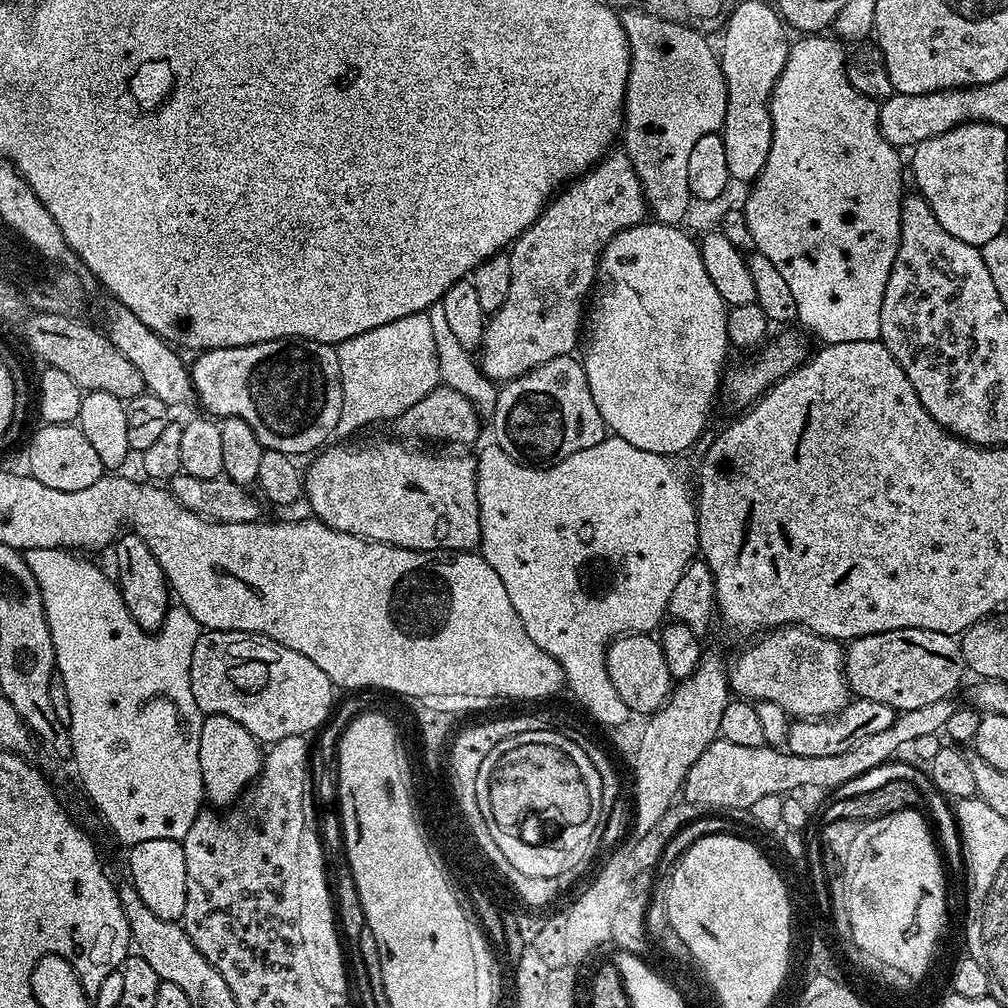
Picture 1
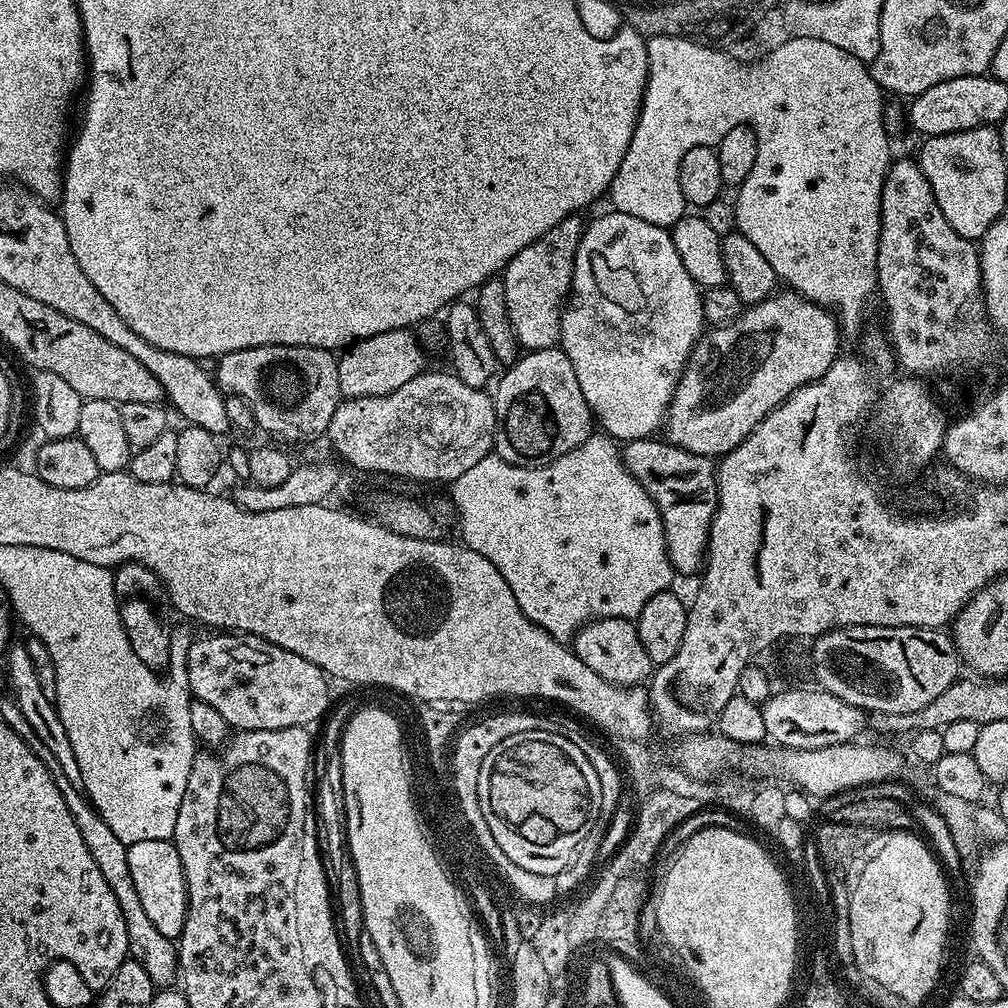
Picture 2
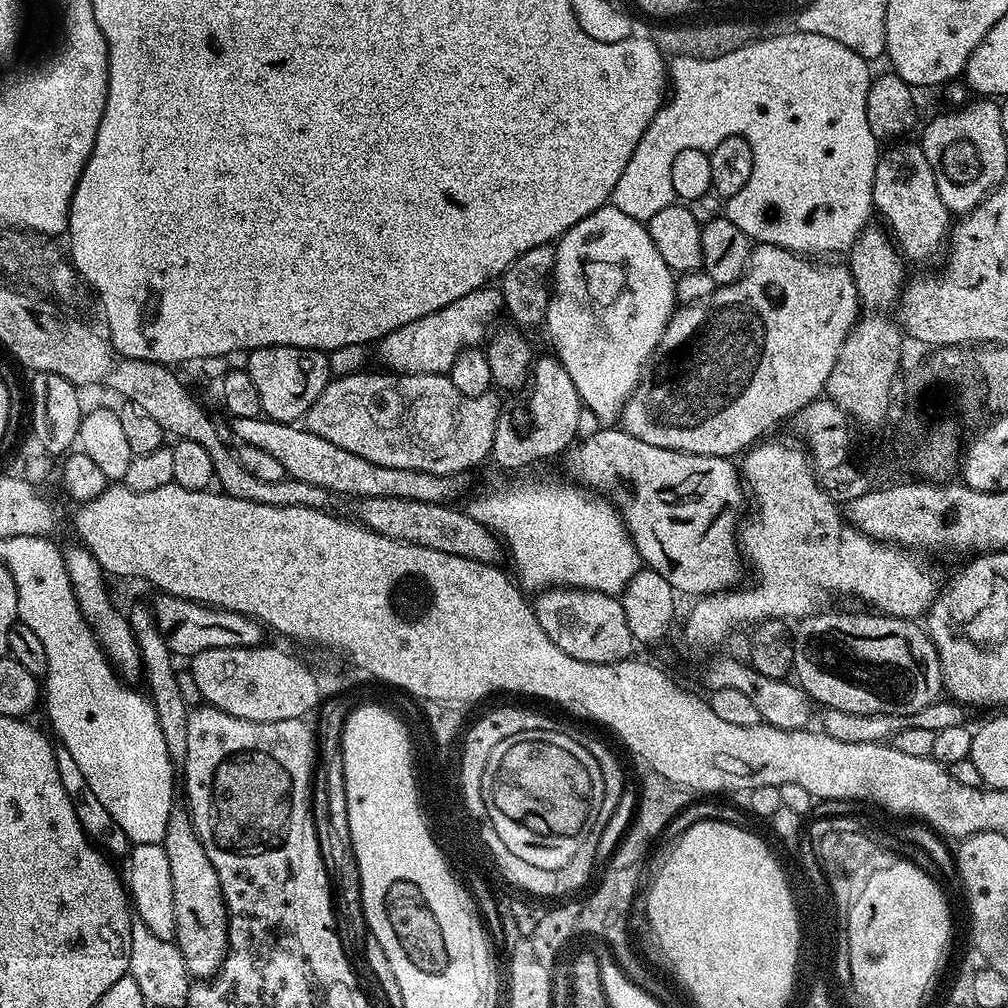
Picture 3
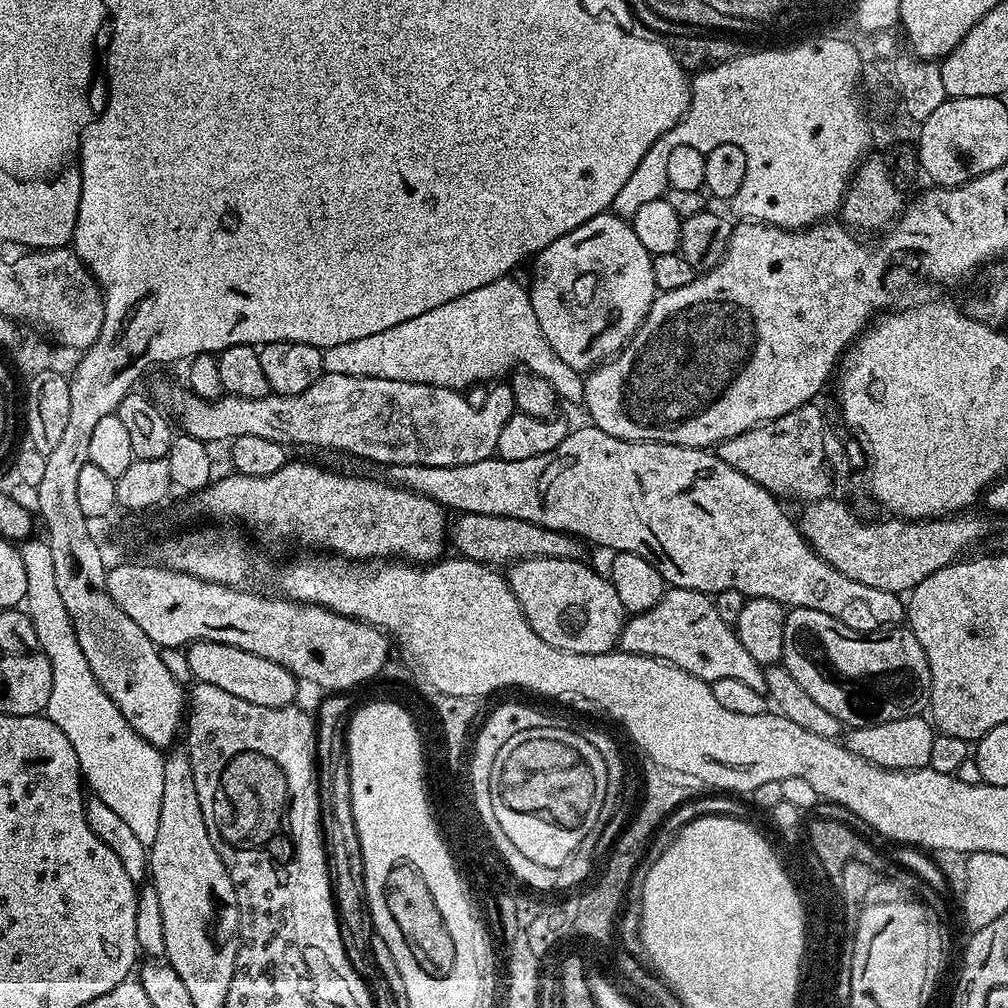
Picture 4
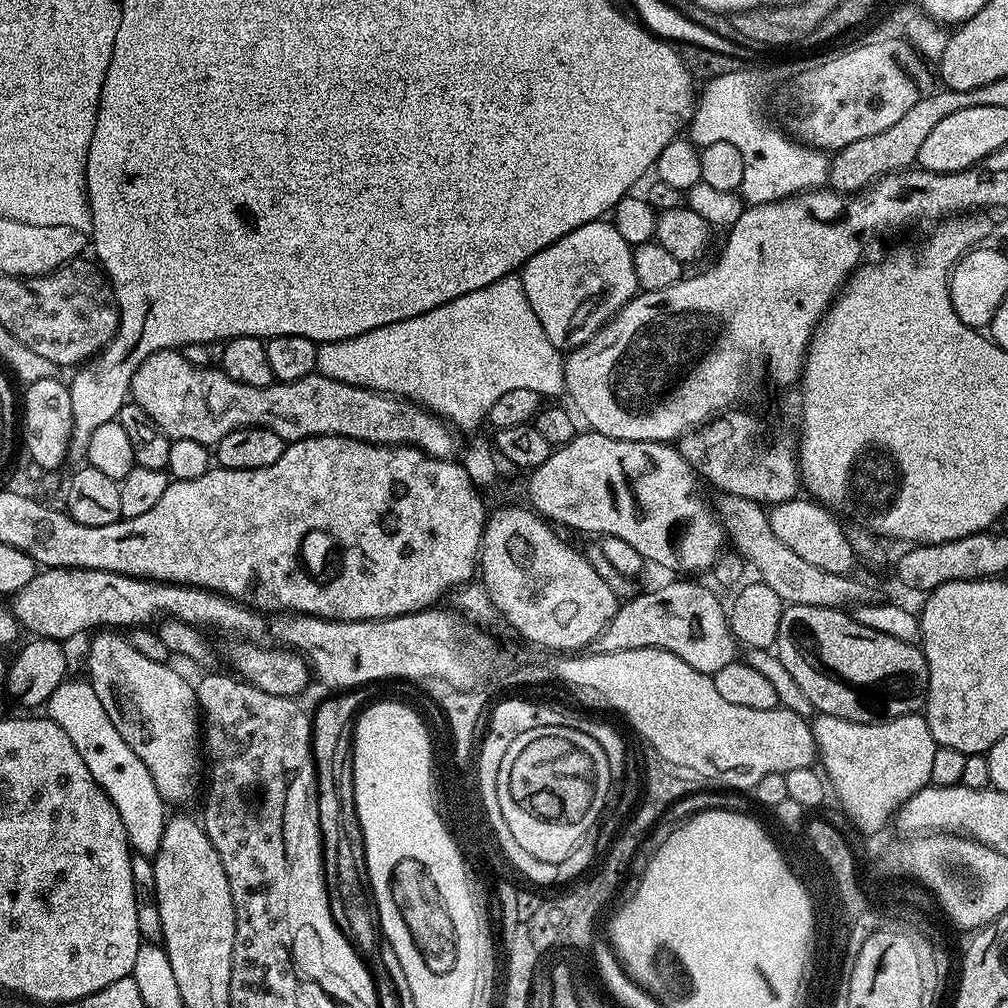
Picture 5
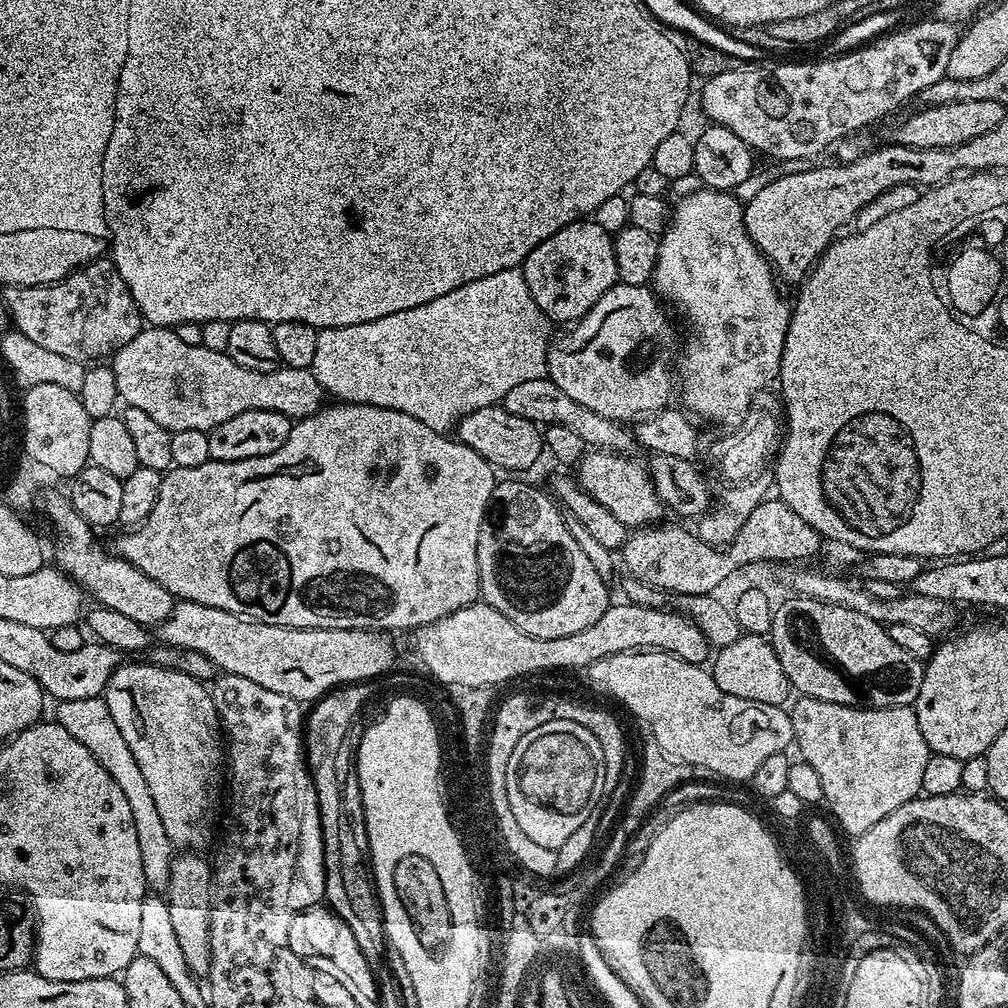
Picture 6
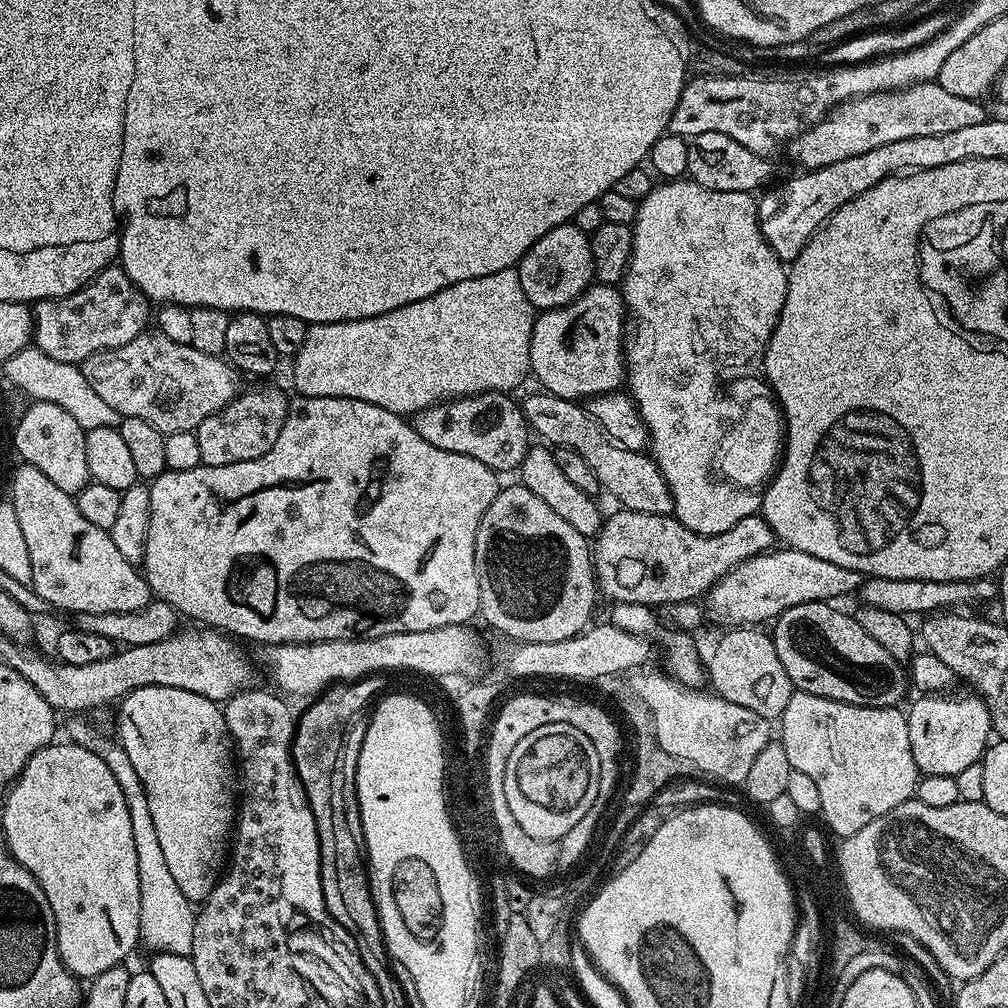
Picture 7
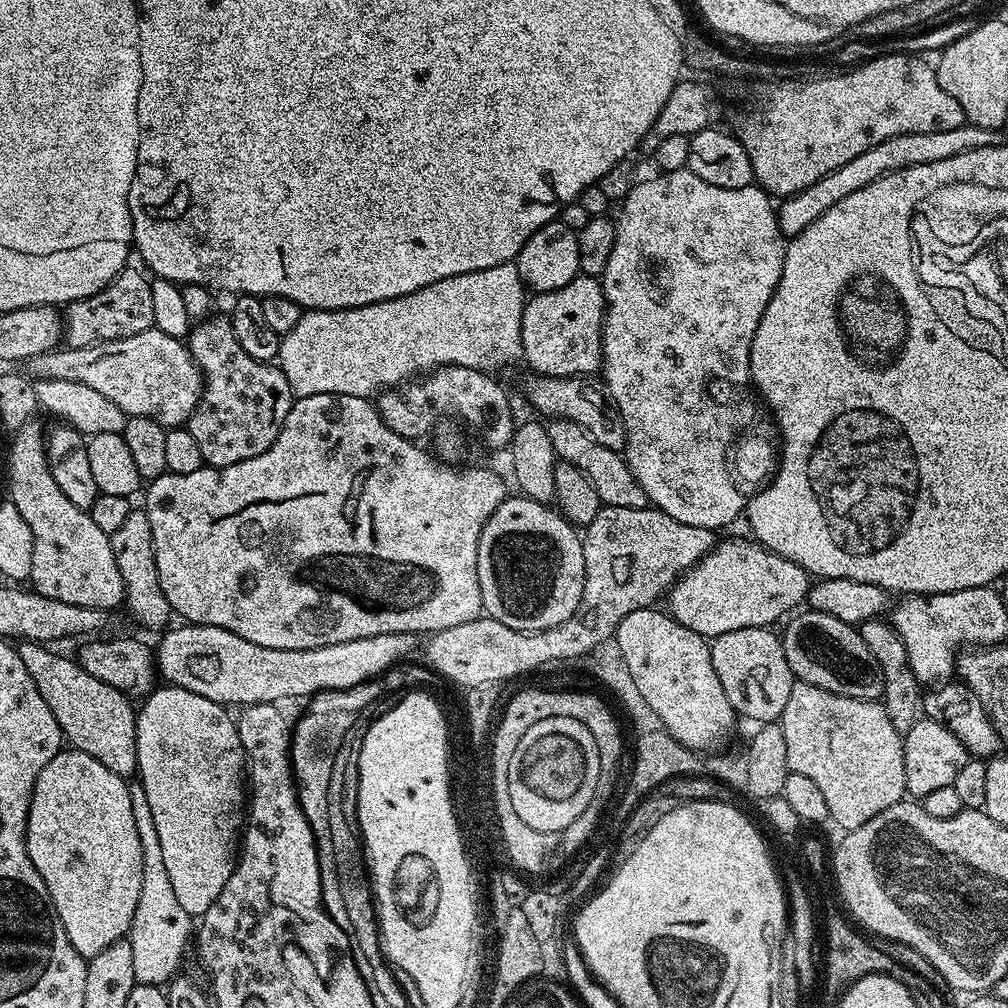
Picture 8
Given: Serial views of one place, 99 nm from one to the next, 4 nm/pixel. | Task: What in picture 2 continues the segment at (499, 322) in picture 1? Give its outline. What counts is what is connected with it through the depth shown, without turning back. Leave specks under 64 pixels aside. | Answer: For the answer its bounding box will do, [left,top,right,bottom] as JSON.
[502,219,580,349]

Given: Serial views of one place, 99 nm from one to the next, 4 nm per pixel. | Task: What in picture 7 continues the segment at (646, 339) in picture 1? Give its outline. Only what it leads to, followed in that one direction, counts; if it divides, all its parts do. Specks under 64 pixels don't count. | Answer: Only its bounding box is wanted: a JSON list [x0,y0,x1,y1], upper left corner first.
[518,222,593,310]

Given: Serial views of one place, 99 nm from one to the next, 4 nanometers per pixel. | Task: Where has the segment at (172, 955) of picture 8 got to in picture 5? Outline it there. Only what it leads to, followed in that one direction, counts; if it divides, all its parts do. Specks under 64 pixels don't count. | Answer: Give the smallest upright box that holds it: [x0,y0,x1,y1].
[46,678,166,857]

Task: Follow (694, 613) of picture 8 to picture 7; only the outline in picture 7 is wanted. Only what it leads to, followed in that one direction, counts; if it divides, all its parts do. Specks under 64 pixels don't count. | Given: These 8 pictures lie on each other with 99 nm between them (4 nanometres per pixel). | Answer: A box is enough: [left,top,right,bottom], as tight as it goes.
[706,546,865,626]

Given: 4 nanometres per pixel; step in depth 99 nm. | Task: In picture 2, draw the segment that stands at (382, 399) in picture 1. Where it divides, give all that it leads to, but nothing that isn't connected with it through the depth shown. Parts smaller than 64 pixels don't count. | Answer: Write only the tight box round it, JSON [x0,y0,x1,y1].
[337,331,425,397]

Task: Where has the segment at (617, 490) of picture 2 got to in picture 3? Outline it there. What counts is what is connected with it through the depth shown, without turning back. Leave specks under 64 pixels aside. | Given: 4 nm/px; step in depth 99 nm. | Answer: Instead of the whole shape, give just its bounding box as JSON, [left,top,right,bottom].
[466,480,642,596]

